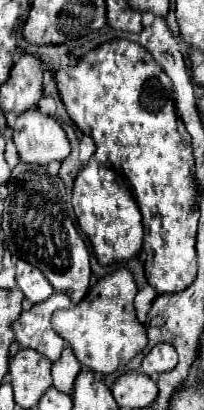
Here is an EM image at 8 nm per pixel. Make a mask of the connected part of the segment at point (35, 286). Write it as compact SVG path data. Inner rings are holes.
M17 260L17 286L31 304L43 302L53 294L47 278L43 278L43 274L35 270L35 266L23 260Z

